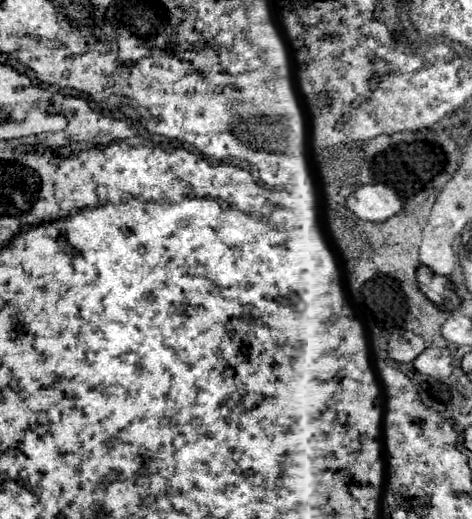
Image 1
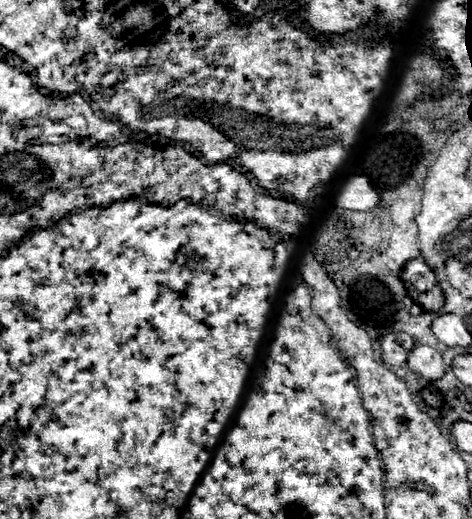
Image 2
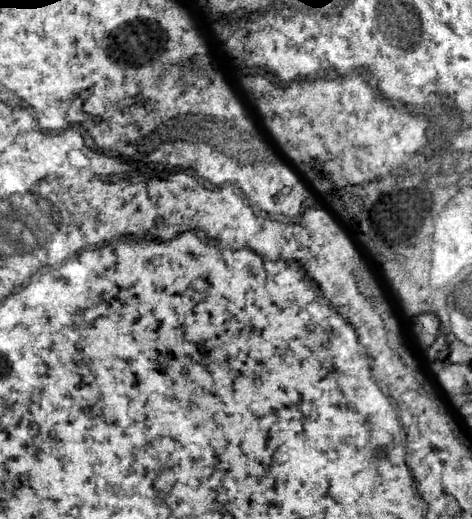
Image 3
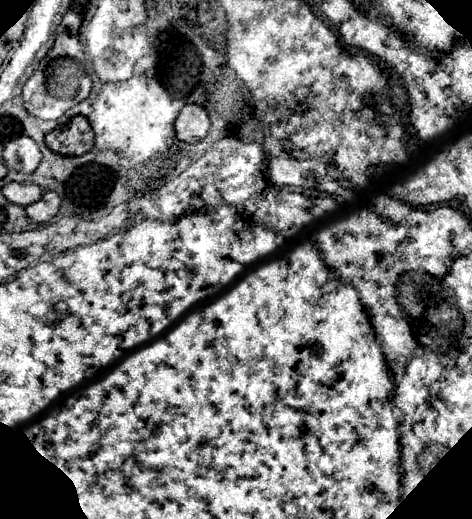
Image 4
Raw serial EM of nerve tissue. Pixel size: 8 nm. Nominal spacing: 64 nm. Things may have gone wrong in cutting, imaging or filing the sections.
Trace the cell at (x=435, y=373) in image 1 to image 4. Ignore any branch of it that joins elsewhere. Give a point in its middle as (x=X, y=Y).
(x=23, y=192)

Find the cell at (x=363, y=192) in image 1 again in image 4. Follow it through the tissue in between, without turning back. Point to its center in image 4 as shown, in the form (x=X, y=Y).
(x=191, y=124)

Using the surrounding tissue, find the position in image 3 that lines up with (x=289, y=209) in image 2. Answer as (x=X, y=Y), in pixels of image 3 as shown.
(x=281, y=229)

